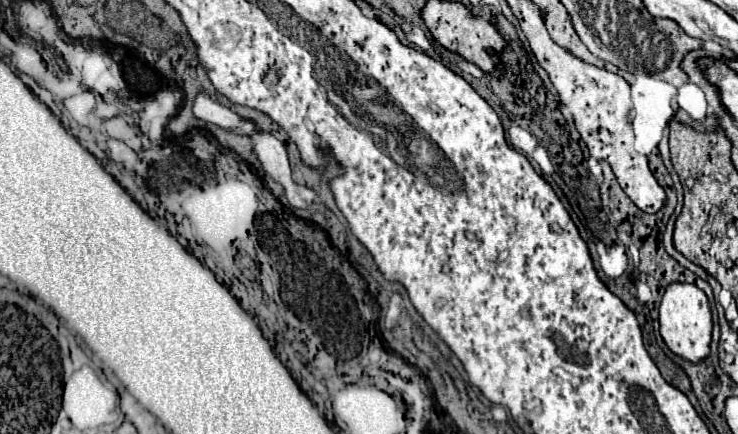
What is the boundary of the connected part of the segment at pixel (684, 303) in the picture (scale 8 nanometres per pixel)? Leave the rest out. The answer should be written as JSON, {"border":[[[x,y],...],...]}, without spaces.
{"border":[[[670,283],[662,295],[660,311],[660,335],[664,343],[680,357],[686,357],[692,363],[706,359],[710,353],[710,335],[712,335],[712,313],[708,297],[702,289],[692,283]]]}

